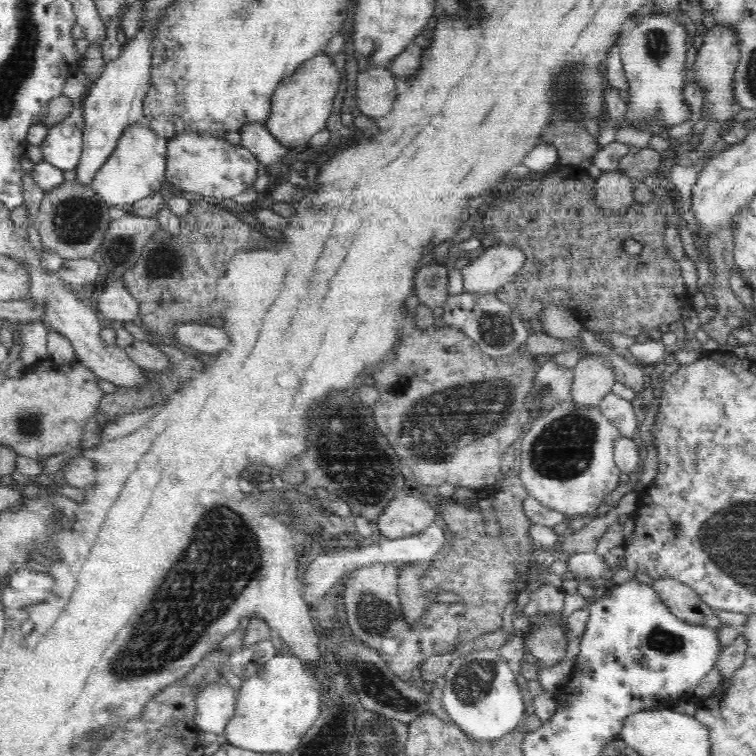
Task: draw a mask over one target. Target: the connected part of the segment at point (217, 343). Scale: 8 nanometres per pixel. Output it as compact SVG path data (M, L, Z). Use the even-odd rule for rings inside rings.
M204 322L184 323L176 326L174 331L176 336L171 339L171 343L179 347L187 346L194 352L214 354L230 344L228 336L220 328L205 325Z

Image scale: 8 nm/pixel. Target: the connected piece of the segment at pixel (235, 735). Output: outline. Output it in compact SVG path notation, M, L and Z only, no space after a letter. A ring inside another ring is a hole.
M288 648L278 651L262 670L242 681L235 702L234 716L226 724L227 742L254 752L292 752L318 720L323 692L314 672L304 670L304 663Z

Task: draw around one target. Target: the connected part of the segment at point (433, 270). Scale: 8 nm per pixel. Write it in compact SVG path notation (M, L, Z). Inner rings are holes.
M431 262L416 270L416 298L419 304L424 304L433 310L443 306L448 297L448 270L438 262Z

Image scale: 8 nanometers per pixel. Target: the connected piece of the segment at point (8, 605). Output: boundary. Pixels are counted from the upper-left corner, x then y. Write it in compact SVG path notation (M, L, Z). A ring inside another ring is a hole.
M20 571L11 576L11 582L3 588L3 607L6 610L32 606L46 600L54 592L54 582L42 572Z

